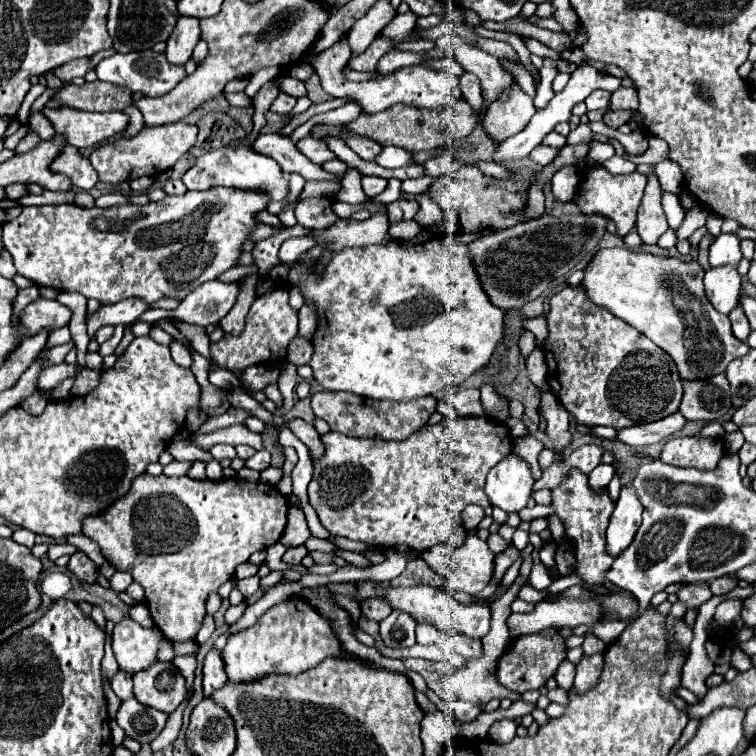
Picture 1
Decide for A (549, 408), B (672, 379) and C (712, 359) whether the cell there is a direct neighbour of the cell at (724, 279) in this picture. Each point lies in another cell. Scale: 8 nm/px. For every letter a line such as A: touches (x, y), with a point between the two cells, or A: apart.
A: apart
B: apart
C: touches (708, 299)

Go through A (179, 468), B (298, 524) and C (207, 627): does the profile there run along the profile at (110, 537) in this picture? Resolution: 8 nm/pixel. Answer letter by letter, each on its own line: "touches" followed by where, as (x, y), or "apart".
A: touches (174, 476)
B: touches (286, 523)
C: touches (200, 627)

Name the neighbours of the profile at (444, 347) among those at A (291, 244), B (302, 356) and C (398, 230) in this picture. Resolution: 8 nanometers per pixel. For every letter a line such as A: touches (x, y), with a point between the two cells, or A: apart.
A: touches (299, 256)
B: touches (313, 352)
C: touches (409, 239)

